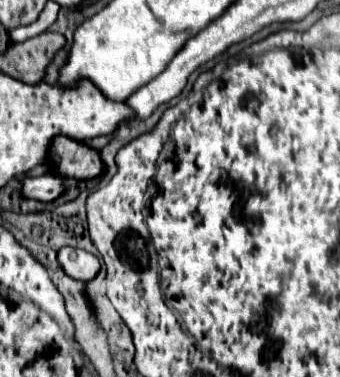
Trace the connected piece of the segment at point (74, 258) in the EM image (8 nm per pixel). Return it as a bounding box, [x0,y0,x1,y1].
[58,247,100,283]

